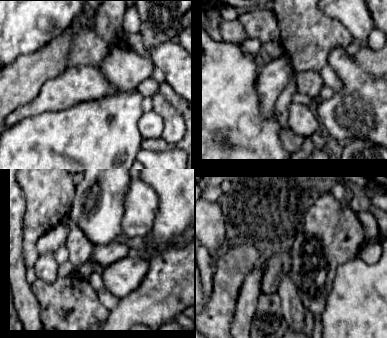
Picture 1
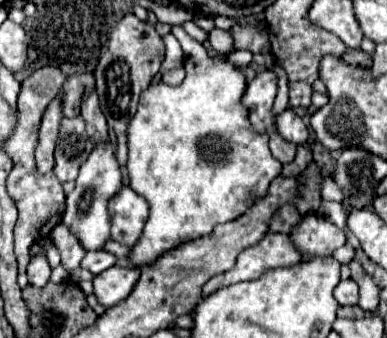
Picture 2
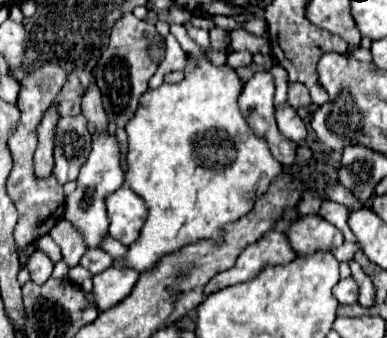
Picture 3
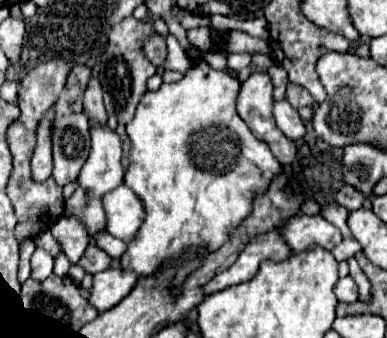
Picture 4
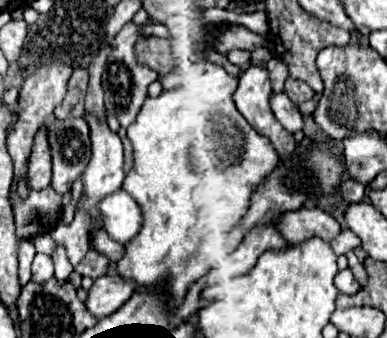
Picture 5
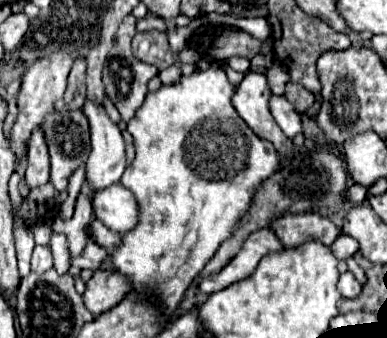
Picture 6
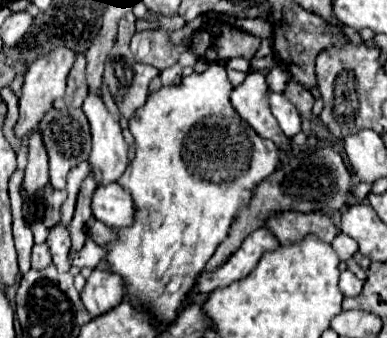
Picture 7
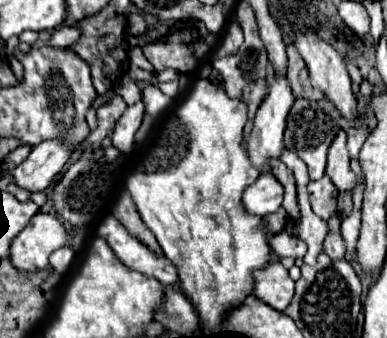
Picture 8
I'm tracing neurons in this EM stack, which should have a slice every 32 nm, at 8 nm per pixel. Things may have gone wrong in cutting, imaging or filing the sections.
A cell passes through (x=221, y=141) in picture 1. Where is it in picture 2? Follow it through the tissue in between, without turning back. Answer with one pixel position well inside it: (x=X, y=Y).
(x=193, y=154)

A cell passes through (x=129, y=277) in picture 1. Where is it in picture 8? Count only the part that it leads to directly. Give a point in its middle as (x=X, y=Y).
(x=273, y=287)

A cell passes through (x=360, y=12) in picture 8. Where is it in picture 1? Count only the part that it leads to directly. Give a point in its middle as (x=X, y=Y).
(x=206, y=222)

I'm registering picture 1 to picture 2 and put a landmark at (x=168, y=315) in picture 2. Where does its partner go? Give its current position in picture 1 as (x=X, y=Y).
(x=177, y=306)

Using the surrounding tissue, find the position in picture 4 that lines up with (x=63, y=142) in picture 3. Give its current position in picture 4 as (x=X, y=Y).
(x=63, y=142)

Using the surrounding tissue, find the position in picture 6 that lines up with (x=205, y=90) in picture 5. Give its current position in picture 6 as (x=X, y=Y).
(x=209, y=95)

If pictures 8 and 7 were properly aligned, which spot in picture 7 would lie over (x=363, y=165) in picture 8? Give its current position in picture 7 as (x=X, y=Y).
(x=11, y=172)

